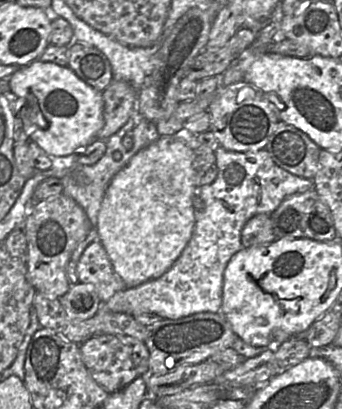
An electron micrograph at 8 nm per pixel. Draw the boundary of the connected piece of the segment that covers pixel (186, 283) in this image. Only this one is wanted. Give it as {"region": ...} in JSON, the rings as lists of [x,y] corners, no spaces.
{"region":[[[221,145],[215,151],[218,174],[215,181],[200,187],[200,196],[205,204],[204,211],[195,210],[195,226],[190,241],[174,265],[161,277],[149,280],[134,288],[117,292],[101,307],[113,312],[137,316],[144,312],[155,313],[163,319],[180,319],[201,312],[221,311],[225,268],[239,250],[243,248],[241,231],[246,222],[257,214],[272,214],[282,201],[296,193],[314,188],[311,179],[291,174],[279,167],[267,149],[253,152],[229,151]]]}

